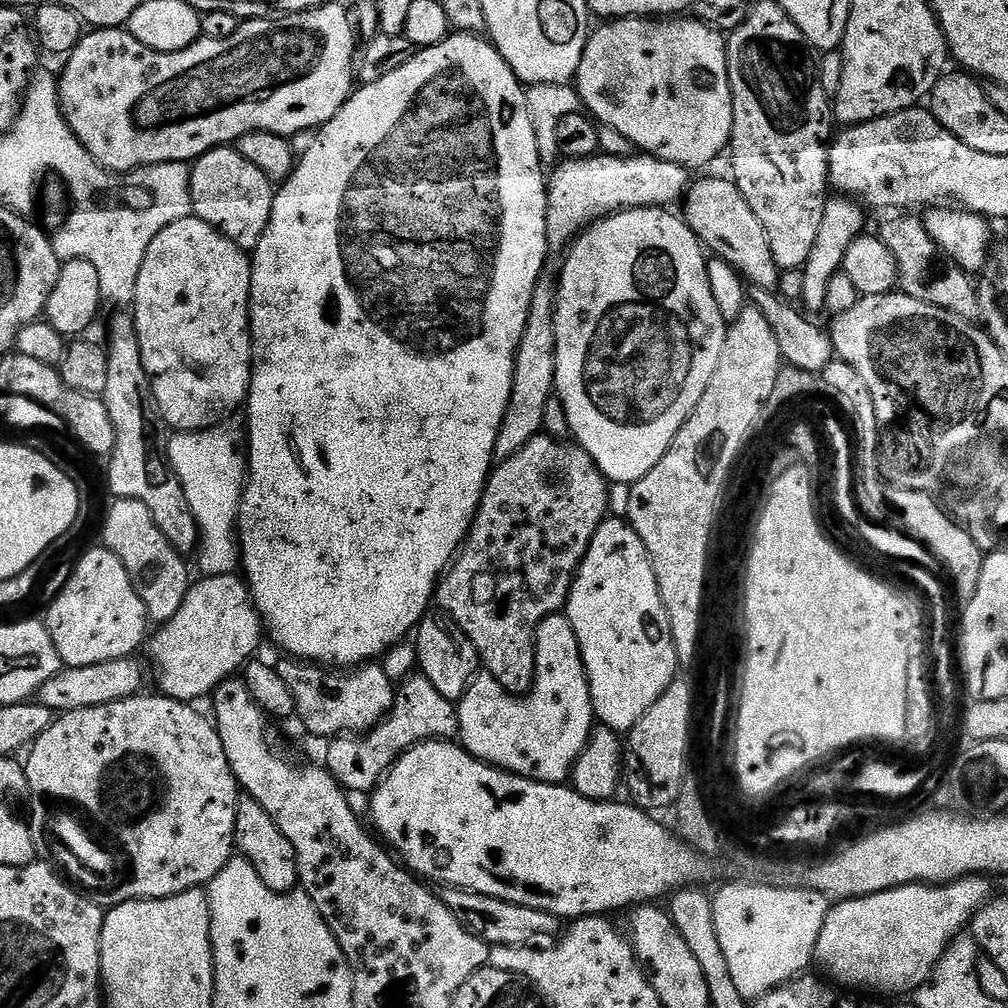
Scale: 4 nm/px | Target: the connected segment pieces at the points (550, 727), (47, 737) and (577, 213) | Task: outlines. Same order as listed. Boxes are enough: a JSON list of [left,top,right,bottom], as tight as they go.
[[456,615,594,784],[23,694,242,905],[547,154,690,254]]

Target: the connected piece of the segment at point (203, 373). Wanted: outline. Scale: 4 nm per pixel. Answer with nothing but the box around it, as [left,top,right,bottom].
[134,214,252,433]

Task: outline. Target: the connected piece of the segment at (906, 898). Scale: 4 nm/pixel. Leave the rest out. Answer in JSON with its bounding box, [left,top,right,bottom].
[815,875,993,997]

